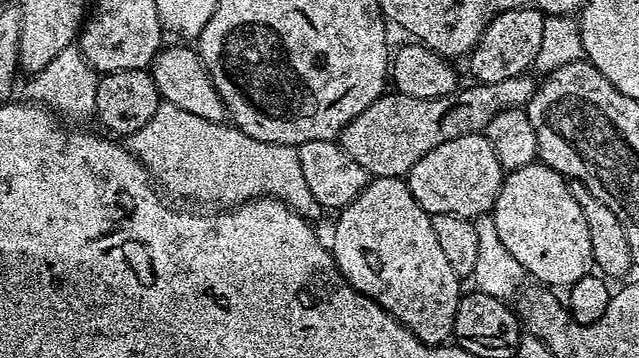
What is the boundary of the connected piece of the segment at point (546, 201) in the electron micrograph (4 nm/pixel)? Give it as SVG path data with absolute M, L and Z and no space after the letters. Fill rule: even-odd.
M533 163L511 170L498 191L498 199L490 216L494 219L494 227L498 227L498 239L502 247L506 247L506 251L510 251L514 259L518 259L525 274L533 282L549 287L557 287L556 285L567 287L578 283L578 279L593 272L590 231L586 227L586 215L582 215L582 207L574 199L569 182L548 165Z

